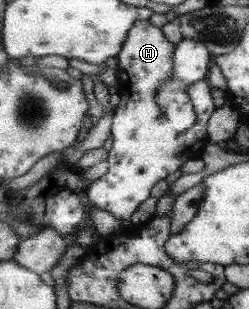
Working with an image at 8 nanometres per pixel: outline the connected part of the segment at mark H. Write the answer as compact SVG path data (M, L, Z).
M149 20L136 21L130 27L120 52L115 56L118 59L116 69L119 72L119 104L111 123L113 145L105 159L110 163L110 168L108 168L108 173L105 176L94 180L87 188L87 199L93 206L103 210L105 215L109 214L119 220L131 220L133 213L138 210L138 206L150 198L150 190L157 182L178 171L188 160L200 158L203 148L208 144L206 138L207 125L216 107L210 93L211 87L206 80L193 82L187 88L194 114L196 114L196 123L194 123L194 127L184 133L170 125L157 106L156 100L154 100L158 88L167 82L169 76L173 76L175 47L174 43L169 42L164 37L161 27L154 26Z

